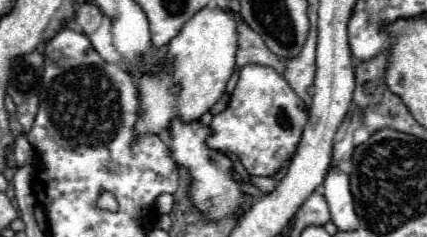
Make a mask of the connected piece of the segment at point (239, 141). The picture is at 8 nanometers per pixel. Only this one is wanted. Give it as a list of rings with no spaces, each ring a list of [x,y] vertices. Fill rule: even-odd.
[[[246,65],[240,71],[238,85],[230,95],[230,103],[212,119],[214,135],[206,139],[208,147],[232,153],[240,159],[250,175],[274,177],[286,161],[290,161],[308,123],[308,109],[302,99],[286,85],[286,79],[272,67]]]

